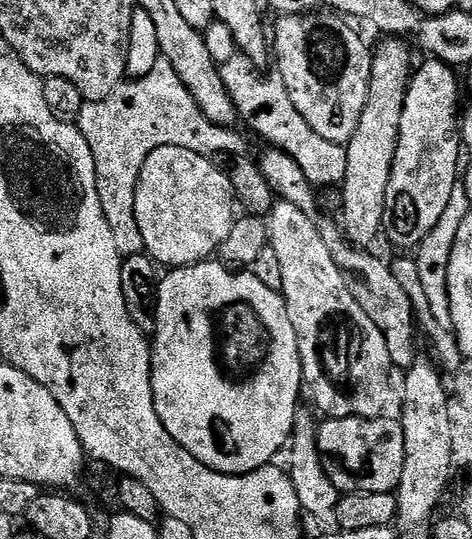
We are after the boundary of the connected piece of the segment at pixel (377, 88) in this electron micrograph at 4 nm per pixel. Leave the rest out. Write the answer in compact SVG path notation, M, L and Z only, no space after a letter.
M384 38L381 39L380 45L375 45L372 54L372 69L370 70L370 90L366 98L366 106L362 110L362 118L358 118L358 126L354 130L354 134L348 139L346 145L348 153L346 154L346 178L342 182L342 213L344 212L344 220L342 219L342 231L348 237L351 243L357 246L368 246L368 243L375 238L376 235L381 234L384 228L384 207L386 206L387 186L390 184L391 170L394 166L395 151L398 150L399 142L399 127L402 121L402 110L406 104L409 80L412 78L414 71L414 61L412 62L412 52L407 48L405 41L400 38Z

